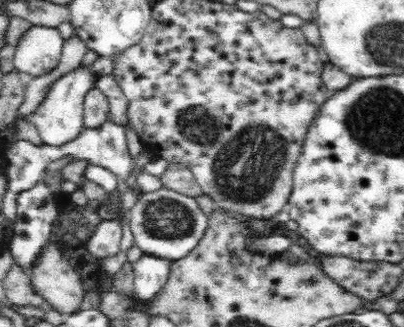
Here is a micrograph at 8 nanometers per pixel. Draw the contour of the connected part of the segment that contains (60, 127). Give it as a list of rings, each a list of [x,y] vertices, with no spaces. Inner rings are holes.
[[[89,68],[66,73],[51,85],[45,99],[35,110],[33,115],[27,116],[31,124],[35,125],[43,145],[50,148],[60,148],[69,141],[76,140],[84,126],[84,97],[85,92],[93,85],[97,76]]]

